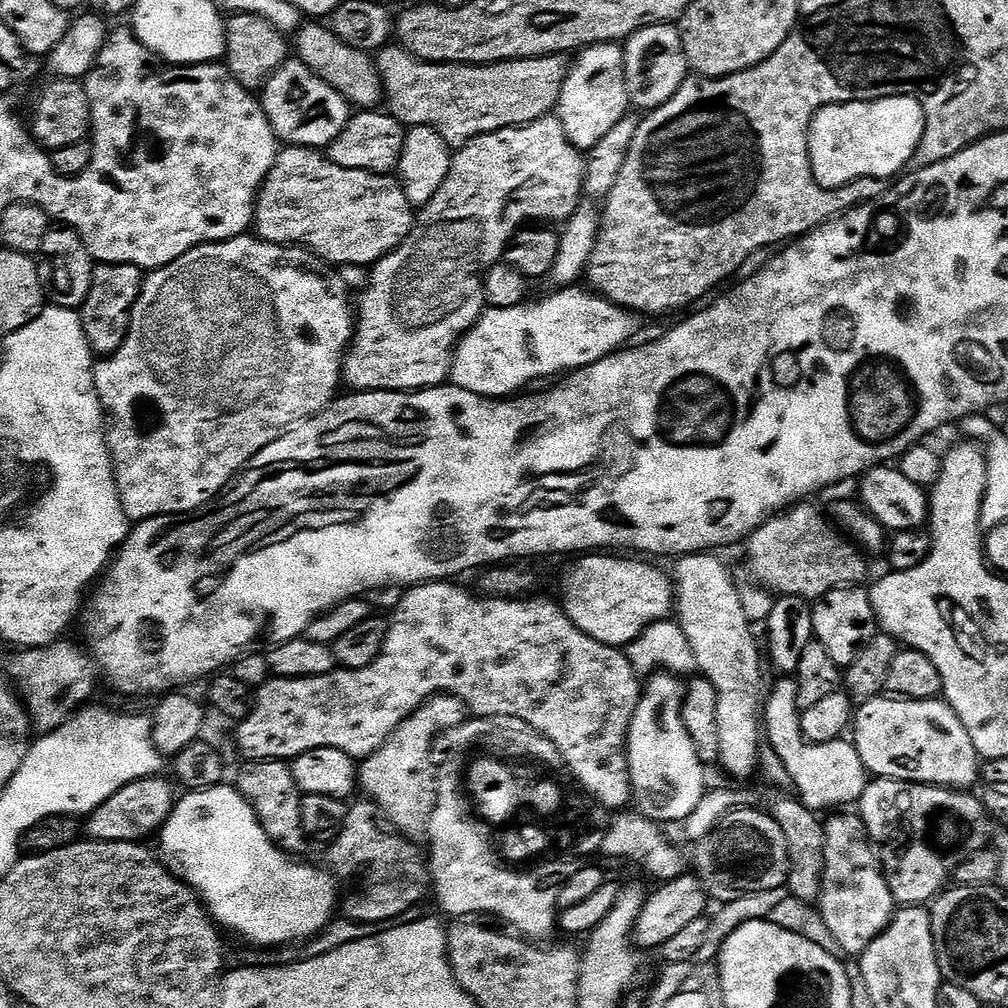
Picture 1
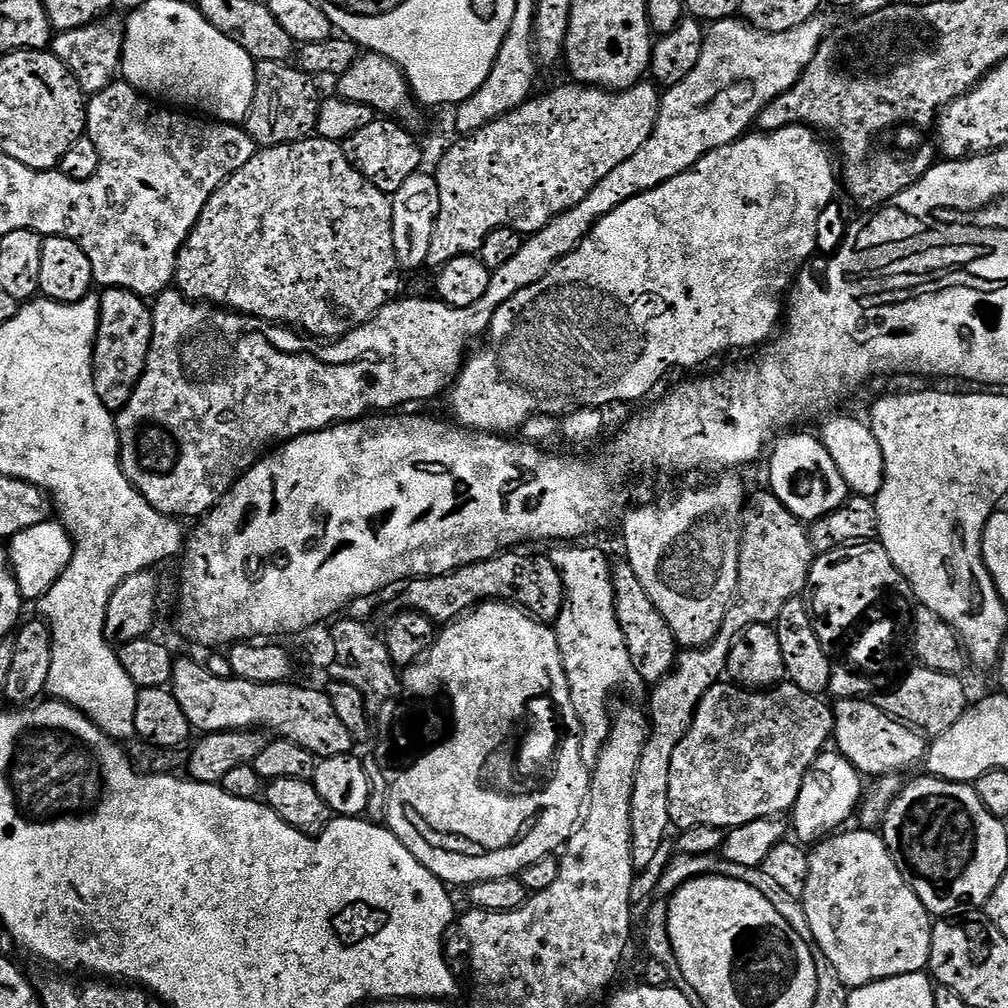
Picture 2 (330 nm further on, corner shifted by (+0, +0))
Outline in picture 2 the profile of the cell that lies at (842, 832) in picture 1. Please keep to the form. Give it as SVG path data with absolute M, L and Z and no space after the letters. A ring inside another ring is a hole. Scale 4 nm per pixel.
M857 827L857 832L840 830L820 841L808 852L810 874L802 903L807 921L813 930L813 941L822 948L826 958L834 964L838 975L851 990L870 982L894 978L898 974L914 974L928 968L932 945L932 913L922 906L918 894L906 882L902 870L894 862L879 831Z

